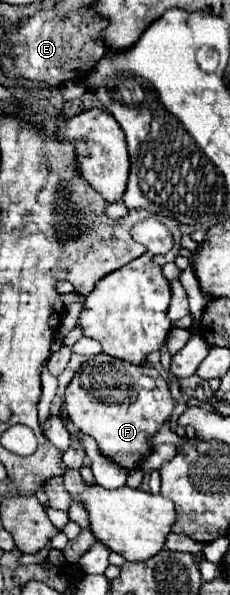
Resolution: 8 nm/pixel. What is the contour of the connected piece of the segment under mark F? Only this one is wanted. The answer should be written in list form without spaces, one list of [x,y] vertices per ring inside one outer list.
[[[99,353],[95,357],[91,357],[89,361],[85,361],[79,371],[75,373],[73,381],[67,385],[67,413],[69,419],[73,421],[73,425],[83,433],[89,435],[97,441],[99,453],[107,459],[111,459],[113,463],[117,463],[119,467],[127,469],[127,471],[135,471],[141,469],[143,459],[151,453],[153,445],[149,443],[163,425],[169,423],[171,413],[175,409],[175,399],[169,391],[167,381],[149,365],[131,365],[123,359],[115,359],[109,357],[105,353]]]

